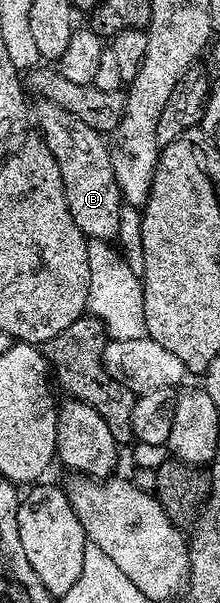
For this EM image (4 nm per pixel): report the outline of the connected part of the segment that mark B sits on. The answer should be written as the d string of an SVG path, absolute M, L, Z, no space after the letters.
M37 99L34 120L44 145L52 151L56 165L62 174L64 197L76 228L82 230L88 240L115 241L119 234L119 214L122 207L120 187L114 178L114 166L110 162L109 145L101 133L86 122L74 120L72 115L54 106L49 100Z

